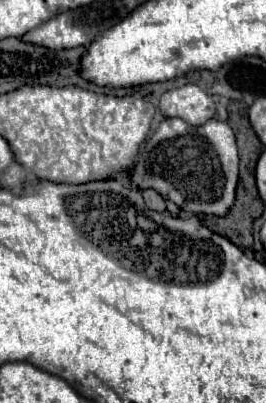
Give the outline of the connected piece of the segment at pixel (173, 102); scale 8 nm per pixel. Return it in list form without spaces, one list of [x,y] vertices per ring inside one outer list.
[[[193,83],[163,93],[159,109],[165,117],[179,117],[189,125],[203,125],[215,115],[213,99]]]

